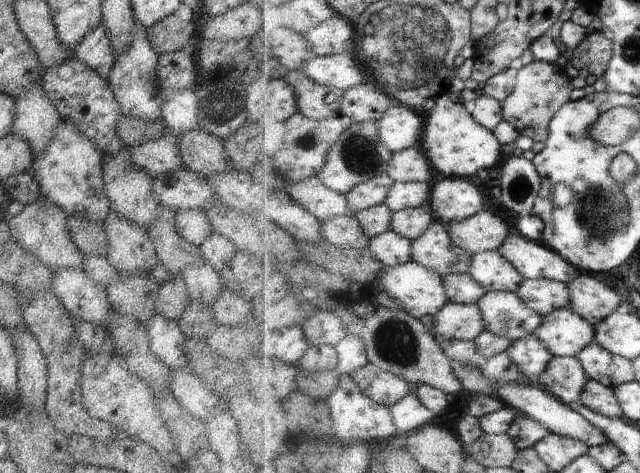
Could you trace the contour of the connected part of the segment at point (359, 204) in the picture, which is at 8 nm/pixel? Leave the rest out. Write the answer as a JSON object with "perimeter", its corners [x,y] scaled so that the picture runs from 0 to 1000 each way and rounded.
{"perimeter":[[[606,366],[591,372],[572,387],[558,391],[541,410],[544,419],[544,450],[559,457],[564,446],[603,431],[609,402],[614,400],[619,381]]]}

